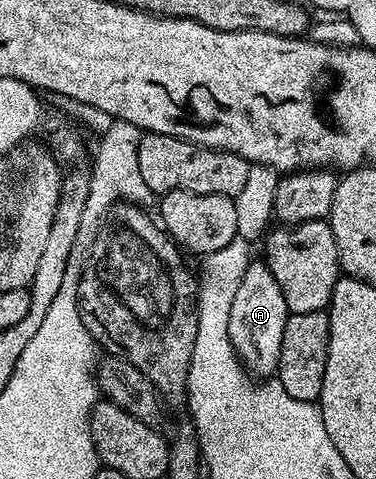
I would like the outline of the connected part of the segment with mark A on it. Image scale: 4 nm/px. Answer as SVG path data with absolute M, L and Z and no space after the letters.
M253 259L242 274L242 282L234 294L228 319L228 336L239 355L260 368L275 369L280 363L282 334L286 330L289 315L286 298L282 298L282 290L278 282L274 282L274 274L268 269L267 263L263 259Z

